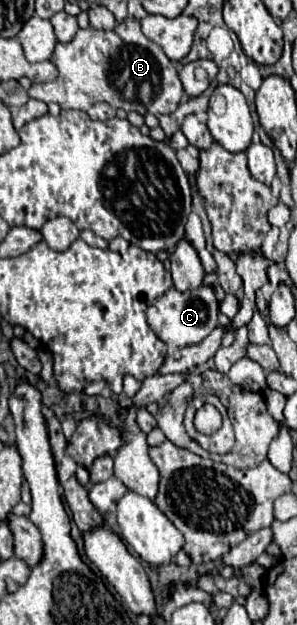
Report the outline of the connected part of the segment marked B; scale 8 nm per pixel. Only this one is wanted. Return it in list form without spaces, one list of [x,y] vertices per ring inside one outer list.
[[[125,19],[113,31],[79,29],[71,43],[55,45],[51,63],[59,69],[59,77],[49,83],[33,83],[29,97],[45,103],[55,101],[61,109],[87,111],[93,103],[105,101],[115,109],[161,115],[173,113],[181,103],[183,85],[175,65],[157,43],[143,35],[137,19]]]

